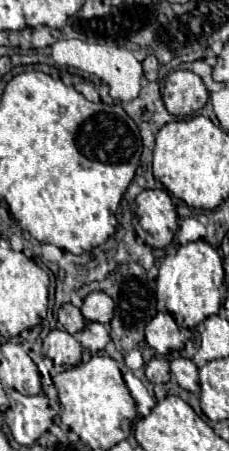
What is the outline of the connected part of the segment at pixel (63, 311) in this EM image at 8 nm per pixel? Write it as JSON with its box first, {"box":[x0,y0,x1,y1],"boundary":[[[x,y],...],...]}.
{"box":[59,304,85,334],"boundary":[[[63,304],[59,308],[59,324],[63,326],[63,330],[67,330],[69,334],[77,334],[79,330],[85,328],[85,318],[81,316],[81,310],[73,304]]]}

